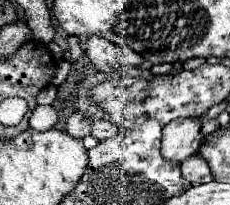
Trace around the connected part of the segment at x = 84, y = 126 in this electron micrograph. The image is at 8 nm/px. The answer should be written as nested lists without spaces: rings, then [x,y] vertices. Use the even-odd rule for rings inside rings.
[[[74,112],[72,116],[66,118],[66,134],[70,134],[72,138],[78,138],[82,140],[84,136],[90,134],[90,120],[84,116],[84,114],[78,114]]]

